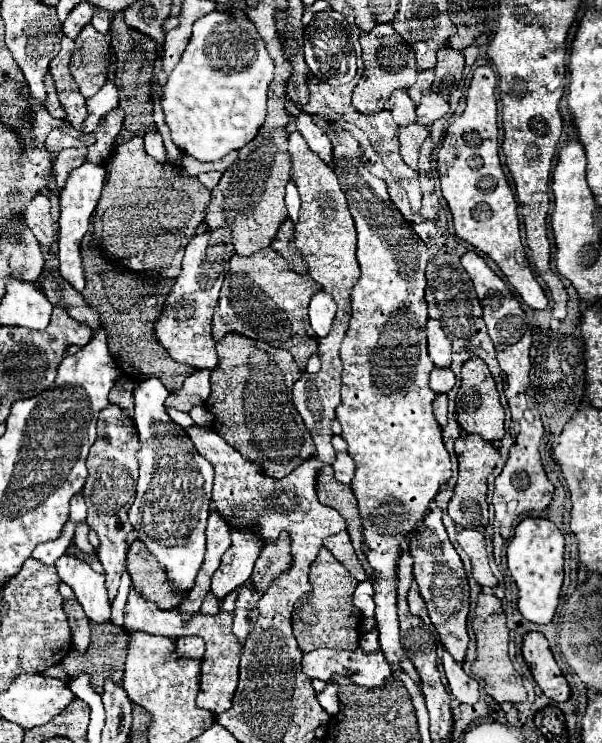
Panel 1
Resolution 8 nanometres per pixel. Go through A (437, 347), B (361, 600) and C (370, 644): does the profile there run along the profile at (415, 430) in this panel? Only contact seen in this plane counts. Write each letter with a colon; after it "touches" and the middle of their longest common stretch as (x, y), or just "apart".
A: touches (426, 345)
B: touches (373, 598)
C: touches (378, 638)

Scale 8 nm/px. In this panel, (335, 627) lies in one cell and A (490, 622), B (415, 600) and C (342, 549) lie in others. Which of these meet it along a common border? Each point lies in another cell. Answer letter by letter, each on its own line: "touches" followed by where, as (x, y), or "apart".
A: apart
B: apart
C: touches (340, 563)

